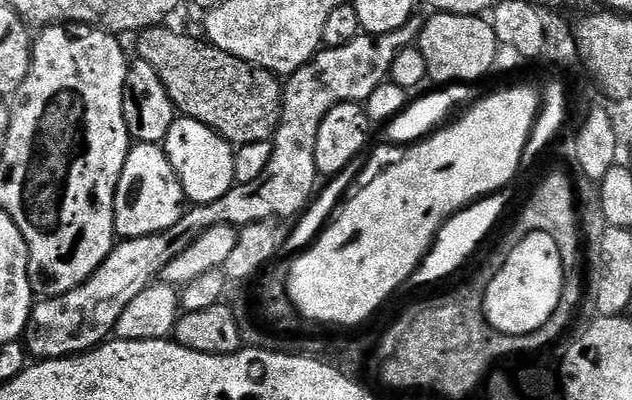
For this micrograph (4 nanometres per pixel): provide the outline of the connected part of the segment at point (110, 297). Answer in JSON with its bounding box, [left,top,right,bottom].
[24,20,422,360]

